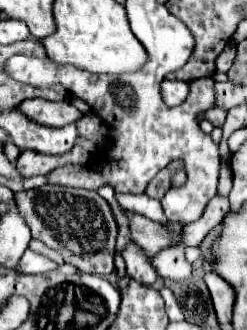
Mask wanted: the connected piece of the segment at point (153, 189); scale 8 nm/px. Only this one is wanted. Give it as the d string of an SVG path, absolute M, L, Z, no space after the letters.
M174 160L172 164L168 164L168 168L162 170L162 172L158 172L158 174L154 176L154 180L148 184L146 194L148 194L150 198L160 200L160 198L168 192L168 188L172 186L172 174L178 172L178 170L182 170L182 168L184 168L184 164L178 162L178 160Z

